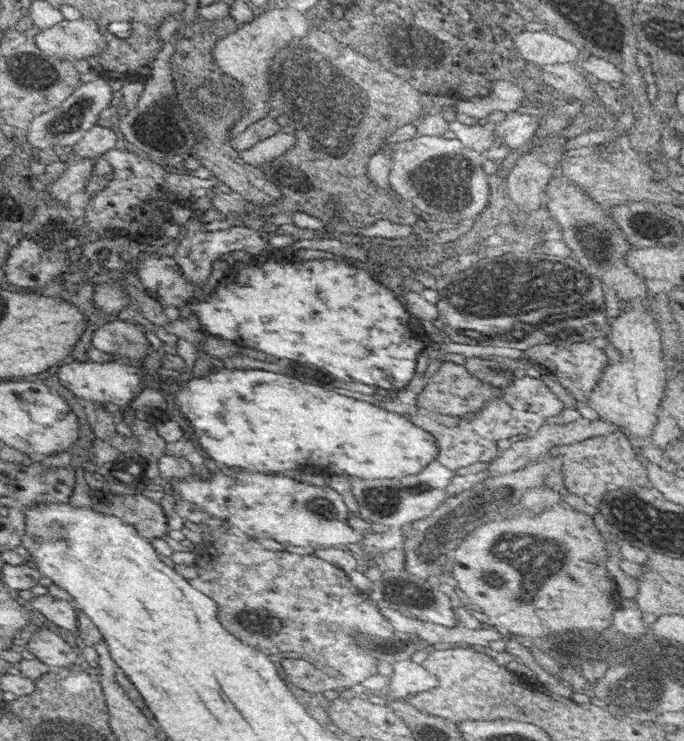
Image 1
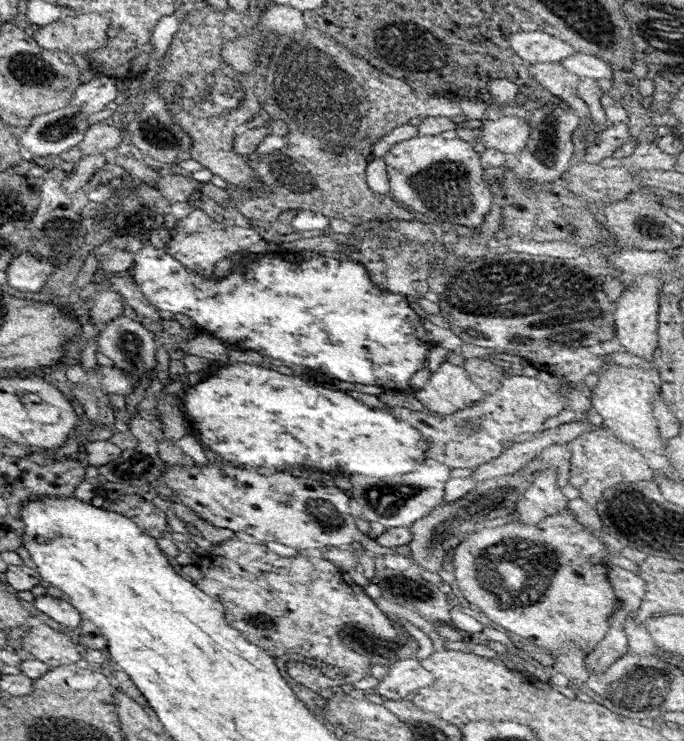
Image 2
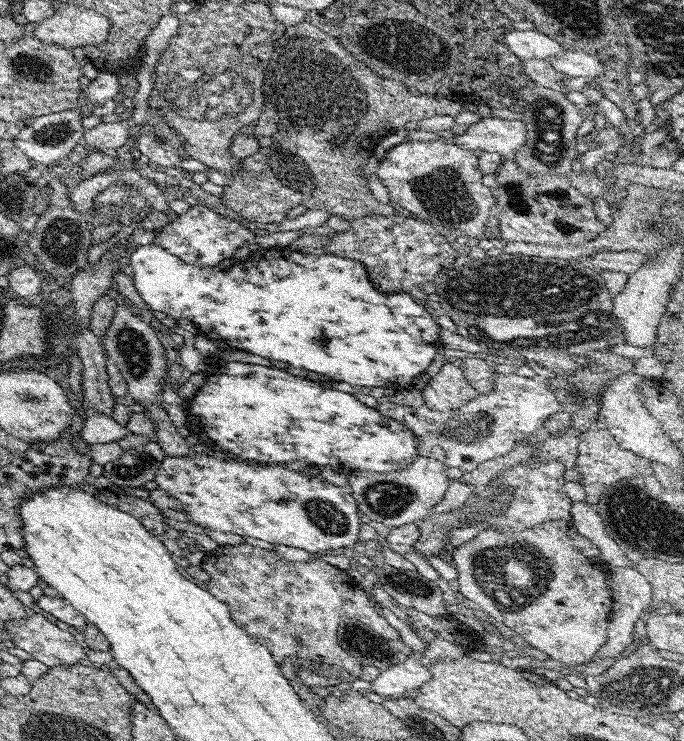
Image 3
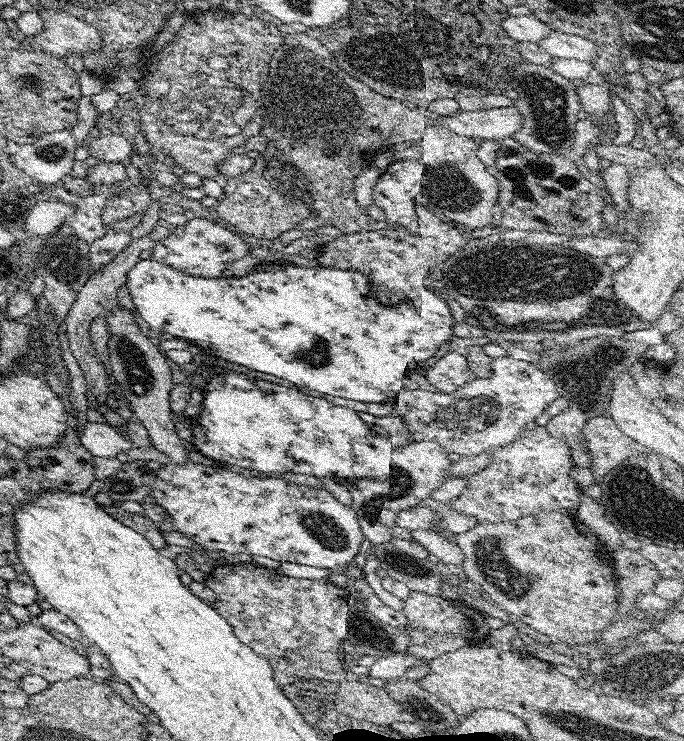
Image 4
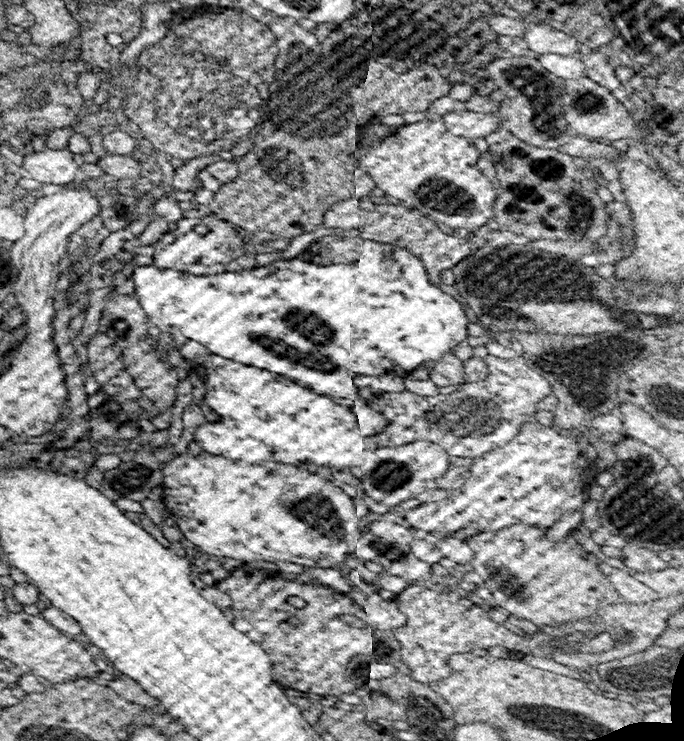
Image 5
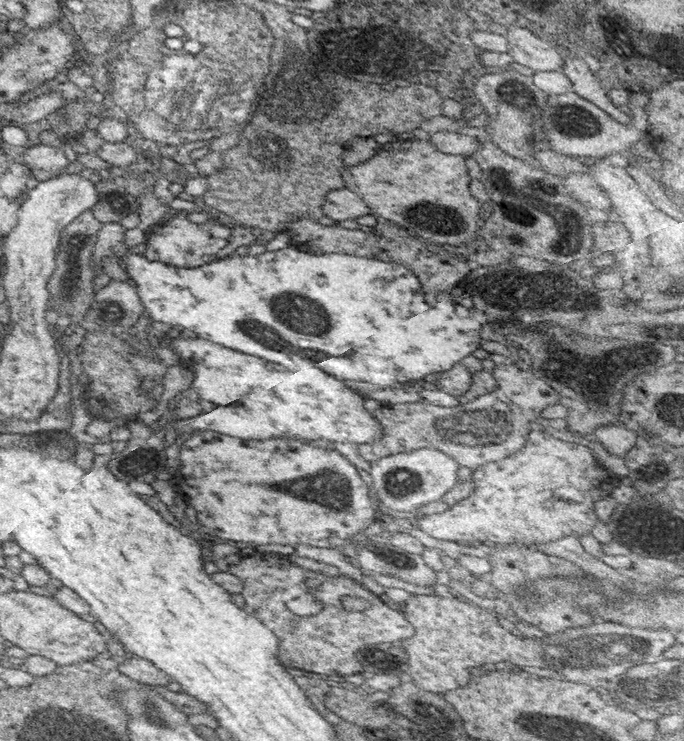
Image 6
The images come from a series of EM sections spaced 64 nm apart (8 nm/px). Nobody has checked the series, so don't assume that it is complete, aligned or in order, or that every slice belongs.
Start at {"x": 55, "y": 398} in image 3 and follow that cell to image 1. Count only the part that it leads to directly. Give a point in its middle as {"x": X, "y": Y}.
{"x": 32, "y": 417}

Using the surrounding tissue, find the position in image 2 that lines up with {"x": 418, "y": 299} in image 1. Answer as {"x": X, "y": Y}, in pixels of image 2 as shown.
{"x": 418, "y": 299}

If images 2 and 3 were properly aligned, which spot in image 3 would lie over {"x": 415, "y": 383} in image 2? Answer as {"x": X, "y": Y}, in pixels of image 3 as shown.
{"x": 415, "y": 383}

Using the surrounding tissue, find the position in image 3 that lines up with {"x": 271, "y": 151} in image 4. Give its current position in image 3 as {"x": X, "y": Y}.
{"x": 273, "y": 136}

